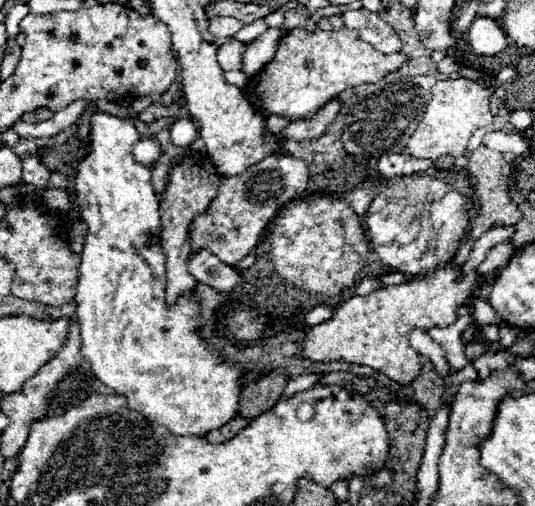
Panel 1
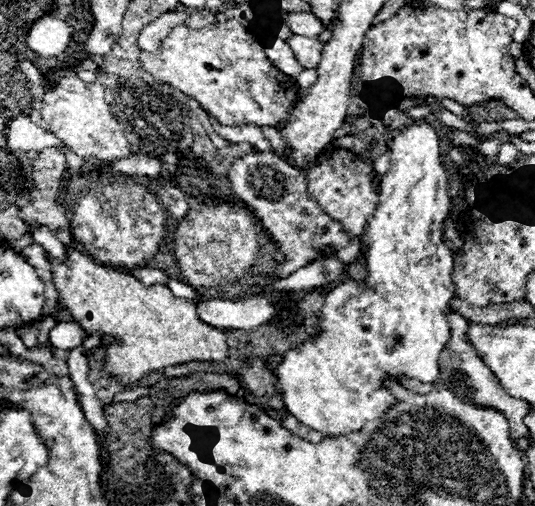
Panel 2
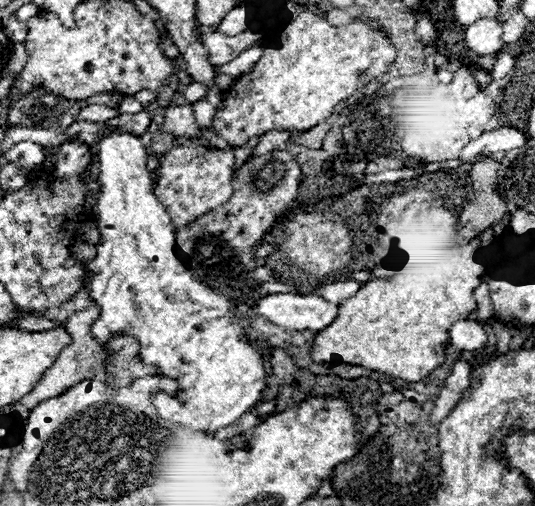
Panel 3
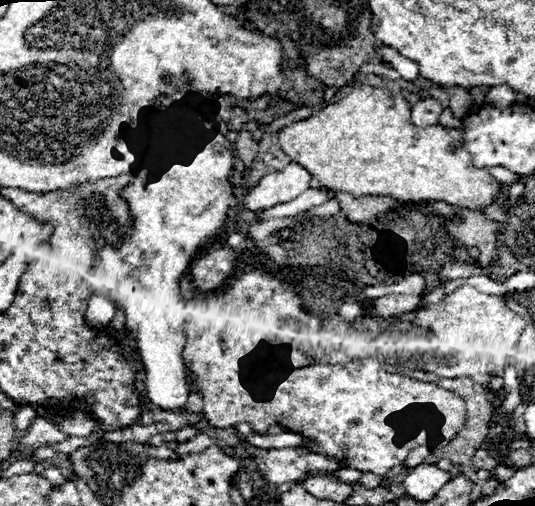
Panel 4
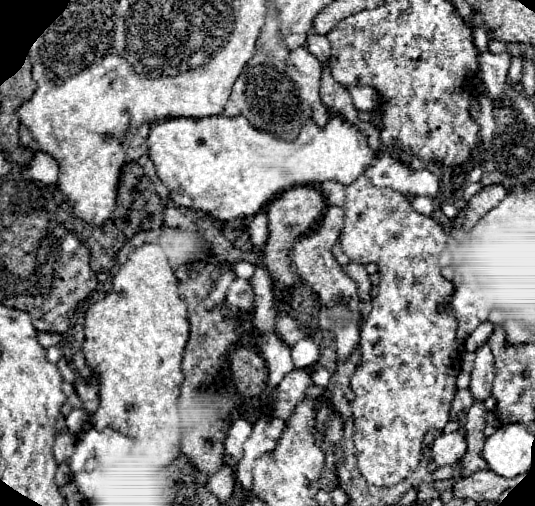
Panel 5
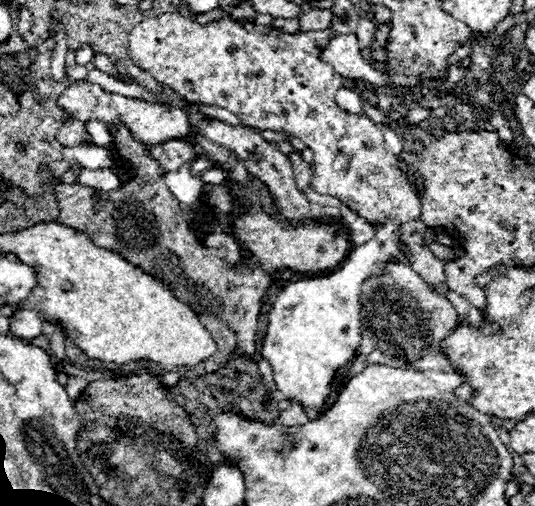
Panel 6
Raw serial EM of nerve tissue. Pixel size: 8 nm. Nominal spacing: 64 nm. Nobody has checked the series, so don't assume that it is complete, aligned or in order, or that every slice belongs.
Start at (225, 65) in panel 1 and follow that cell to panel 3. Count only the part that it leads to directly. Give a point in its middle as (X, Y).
(223, 49)

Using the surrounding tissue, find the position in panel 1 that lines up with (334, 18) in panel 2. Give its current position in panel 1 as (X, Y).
(200, 18)

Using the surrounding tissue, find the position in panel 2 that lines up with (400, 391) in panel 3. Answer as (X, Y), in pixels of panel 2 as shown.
(134, 391)

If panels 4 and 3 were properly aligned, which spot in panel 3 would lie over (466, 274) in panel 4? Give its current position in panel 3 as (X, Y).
(452, 168)

